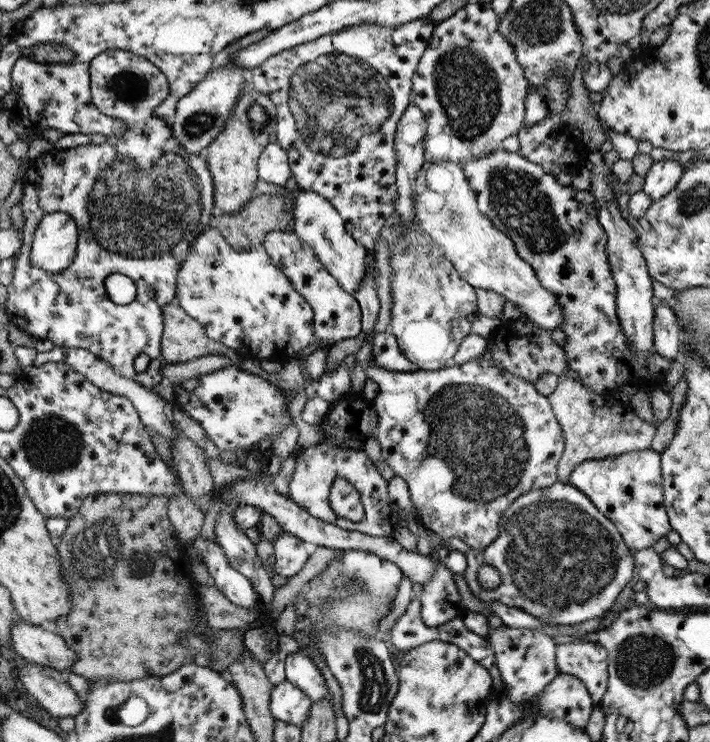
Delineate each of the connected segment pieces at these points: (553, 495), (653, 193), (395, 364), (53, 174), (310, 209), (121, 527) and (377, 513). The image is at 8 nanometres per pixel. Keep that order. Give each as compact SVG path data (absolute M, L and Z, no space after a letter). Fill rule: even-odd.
M558 480L548 488L528 492L514 500L502 515L496 540L484 550L476 550L457 538L446 540L446 546L450 551L462 552L466 557L464 578L476 598L484 603L496 600L510 608L518 608L546 624L574 626L604 616L614 606L618 594L632 580L634 572L632 550L626 546L614 523L600 513L578 488ZM483 564L489 564L499 572L501 584L496 589L486 590L480 586L477 573Z
M668 158L654 161L645 175L643 191L650 195L652 201L661 199L676 187L684 171L685 166L681 166L678 160Z
M386 331L375 334L372 350L375 364L383 370L412 373L421 371L416 364L410 363L409 357L401 352L397 338Z
M107 50L106 52L101 52L98 56L94 56L90 62L89 73L91 78L92 102L98 107L98 110L104 112L106 115L115 115L116 121L126 126L126 131L122 135L107 137L107 141L100 145L88 143L70 148L69 150L54 150L31 161L28 170L22 173L20 178L24 195L19 205L22 208L22 212L24 212L23 245L20 255L18 255L17 263L15 264L13 281L6 287L8 299L6 299L4 310L9 315L9 320L12 320L24 334L40 340L52 340L56 347L88 350L95 356L98 356L98 358L101 358L101 360L108 362L119 374L125 376L125 378L134 380L147 390L152 391L154 386L163 384L164 381L161 374L161 365L164 361L160 348L160 341L164 332L164 312L162 312L162 307L168 303L175 302L176 274L178 274L178 269L182 264L182 260L188 256L192 241L204 229L209 227L210 216L212 216L215 210L212 173L210 173L210 169L206 165L204 154L187 154L187 151L180 146L178 139L171 134L171 119L162 121L162 119L154 117L154 108L158 108L158 105L162 104L162 101L168 96L169 84L165 74L159 68L156 68L146 57L138 56L132 51ZM52 212L68 213L78 227L77 253L74 260L68 270L62 270L56 273L35 267L30 260L31 246L37 226L45 214L52 214ZM111 274L123 274L129 276L134 281L136 296L130 304L116 304L110 300L110 296L106 292L105 280ZM140 353L144 353L150 357L150 363L145 372L136 372L134 369L134 360Z
M302 190L292 201L295 228L293 231L302 242L312 247L322 268L328 270L338 280L340 288L354 295L364 280L366 256L369 250L346 231L340 213L323 196Z
M110 494L106 496L93 496L89 501L78 509L76 515L69 518L68 526L64 534L56 541L56 548L62 561L62 574L70 585L70 595L72 595L72 608L68 616L60 616L54 620L59 635L63 637L66 645L78 653L78 661L72 664L69 672L83 676L88 680L140 680L146 676L166 676L171 672L176 672L184 664L194 663L194 651L190 651L186 645L180 643L181 639L191 632L194 624L194 616L198 614L198 609L191 602L194 599L194 588L197 582L192 579L190 564L187 562L187 554L184 551L183 543L175 532L174 526L167 515L167 505L169 498L166 496L156 496L154 494Z
M321 443L296 452L296 468L289 484L288 498L298 507L306 509L312 516L320 520L335 524L340 528L363 532L370 536L392 537L400 517L400 508L392 503L388 495L389 482L378 472L374 462L366 455L364 450L354 450L336 445ZM338 476L346 478L358 491L364 506L362 521L353 522L346 518L338 517L330 506L330 490L332 483Z

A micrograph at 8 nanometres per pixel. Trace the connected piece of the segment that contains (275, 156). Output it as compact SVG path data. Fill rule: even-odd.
M277 142L268 143L263 149L257 162L257 173L259 179L281 187L291 177L291 168L286 152Z

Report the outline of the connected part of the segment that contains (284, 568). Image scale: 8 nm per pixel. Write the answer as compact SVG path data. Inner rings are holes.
M282 531L274 539L274 569L280 576L288 579L302 570L306 560L313 552L313 546L300 537Z

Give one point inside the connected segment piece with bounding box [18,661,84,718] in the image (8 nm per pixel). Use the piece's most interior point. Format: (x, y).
(49, 688)

